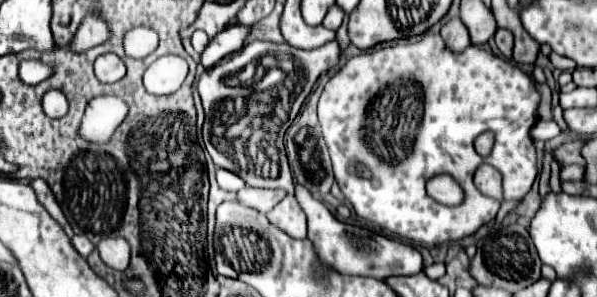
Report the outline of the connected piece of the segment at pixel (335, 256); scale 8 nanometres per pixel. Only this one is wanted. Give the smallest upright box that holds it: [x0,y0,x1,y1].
[295,185,423,279]

